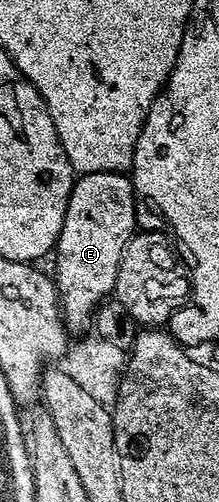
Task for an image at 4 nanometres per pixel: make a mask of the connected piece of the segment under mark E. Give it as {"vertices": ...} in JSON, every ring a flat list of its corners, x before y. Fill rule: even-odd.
{"vertices":[[120,171,91,173,80,176,74,182,73,192,69,195,67,213,63,217,63,229,57,238,55,248,57,264,54,265,53,271,51,270,52,278,57,284,59,315,66,332,88,332,92,328,97,308,110,298,119,273,119,261,123,257,123,249,135,234,133,226,137,223,137,211,133,208,133,203,135,204,135,192,132,178]]}

